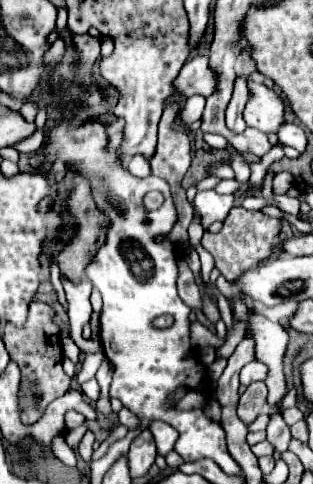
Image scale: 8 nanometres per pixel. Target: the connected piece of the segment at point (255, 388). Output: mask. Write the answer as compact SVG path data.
M254 382L240 396L238 418L244 424L250 424L264 408L266 408L266 384L264 382Z

